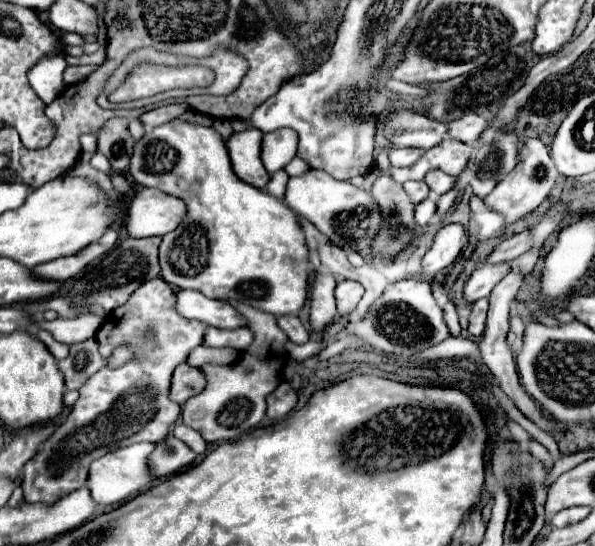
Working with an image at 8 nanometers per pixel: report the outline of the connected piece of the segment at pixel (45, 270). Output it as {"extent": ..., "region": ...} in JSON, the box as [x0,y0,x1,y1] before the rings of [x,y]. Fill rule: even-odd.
{"extent":[35,230,117,282],"region":[[[109,230],[99,242],[93,242],[89,244],[87,248],[83,248],[79,254],[75,256],[67,256],[67,258],[57,258],[53,262],[45,262],[45,264],[39,264],[35,266],[35,274],[39,274],[41,278],[47,278],[47,280],[59,280],[59,282],[65,282],[65,280],[71,280],[75,278],[85,266],[89,266],[95,258],[107,254],[109,250],[113,250],[113,246],[117,244],[117,232]]]}

